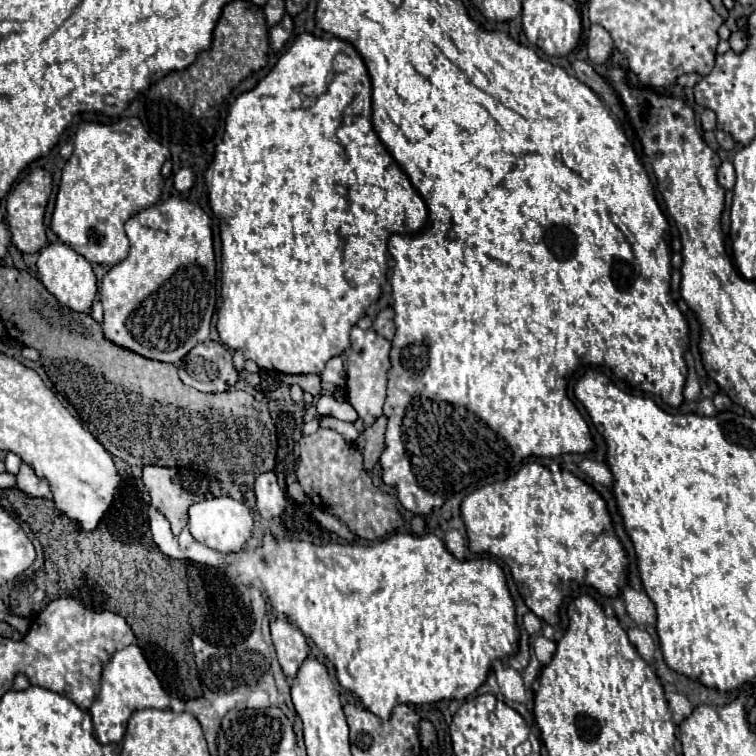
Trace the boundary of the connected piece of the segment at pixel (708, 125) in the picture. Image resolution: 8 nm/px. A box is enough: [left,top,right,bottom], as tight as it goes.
[700,109,716,131]

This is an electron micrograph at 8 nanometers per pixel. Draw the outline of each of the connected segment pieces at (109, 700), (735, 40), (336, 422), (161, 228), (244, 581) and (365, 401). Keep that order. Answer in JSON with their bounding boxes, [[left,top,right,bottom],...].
[[90,645,170,743],[728,31,748,53],[320,417,358,443],[100,197,216,363],[224,533,518,721],[346,327,392,425]]

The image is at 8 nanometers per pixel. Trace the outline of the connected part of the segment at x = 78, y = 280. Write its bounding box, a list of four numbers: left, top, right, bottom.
[38,243,96,313]

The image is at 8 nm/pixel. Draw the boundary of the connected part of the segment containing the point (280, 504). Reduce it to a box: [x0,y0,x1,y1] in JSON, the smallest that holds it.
[254,473,288,519]

